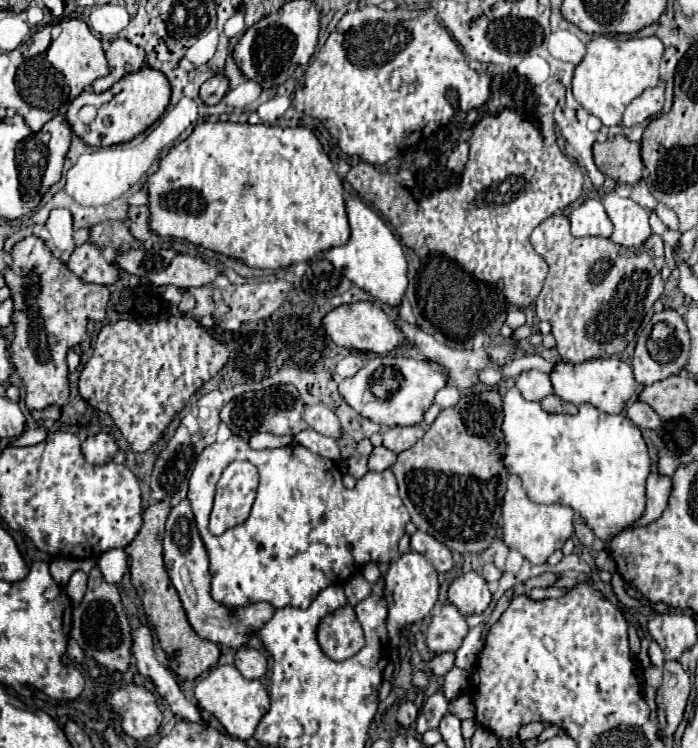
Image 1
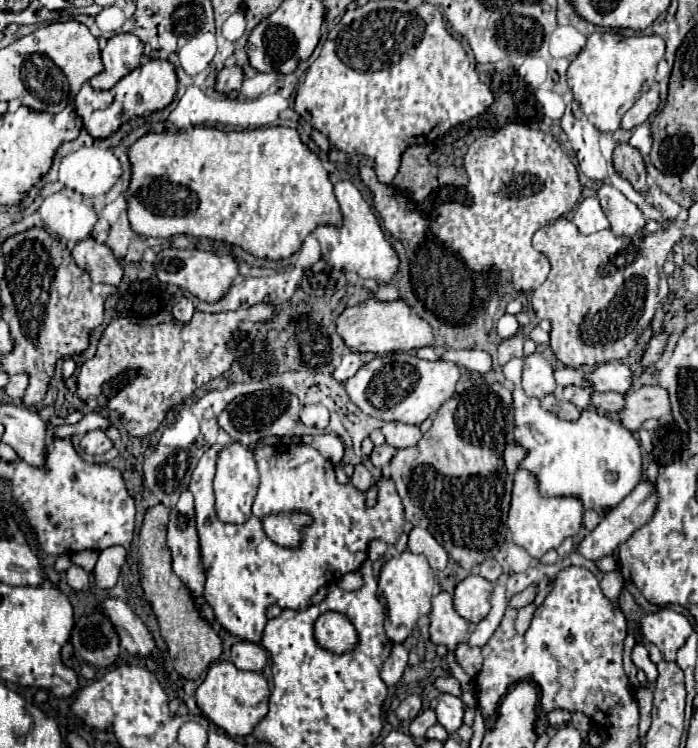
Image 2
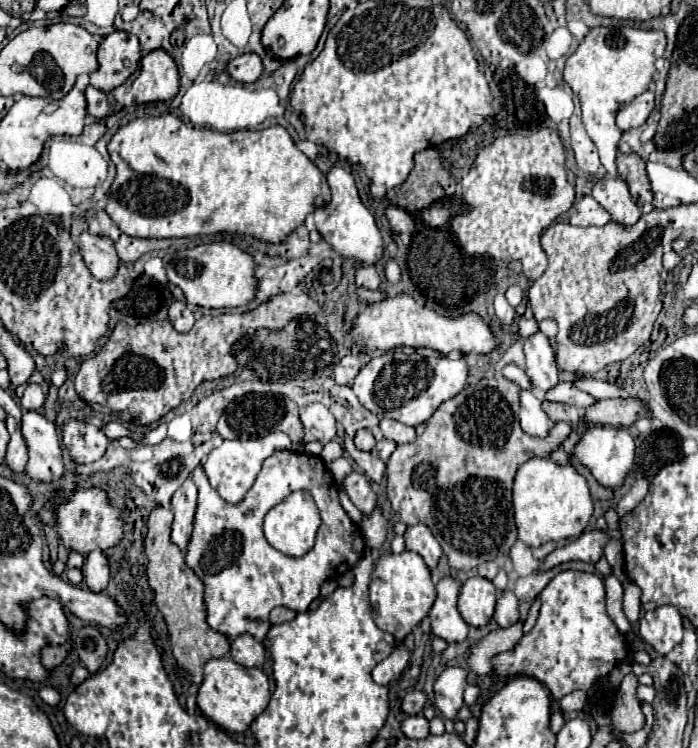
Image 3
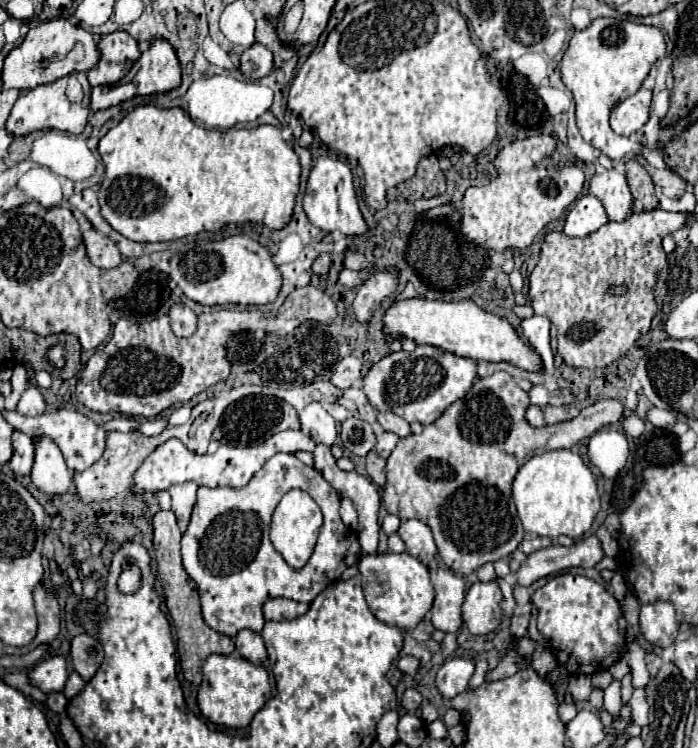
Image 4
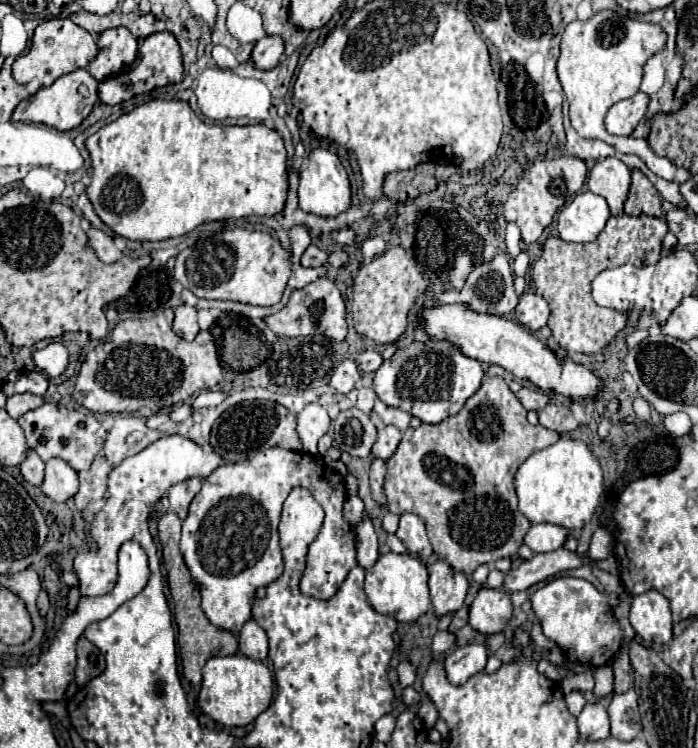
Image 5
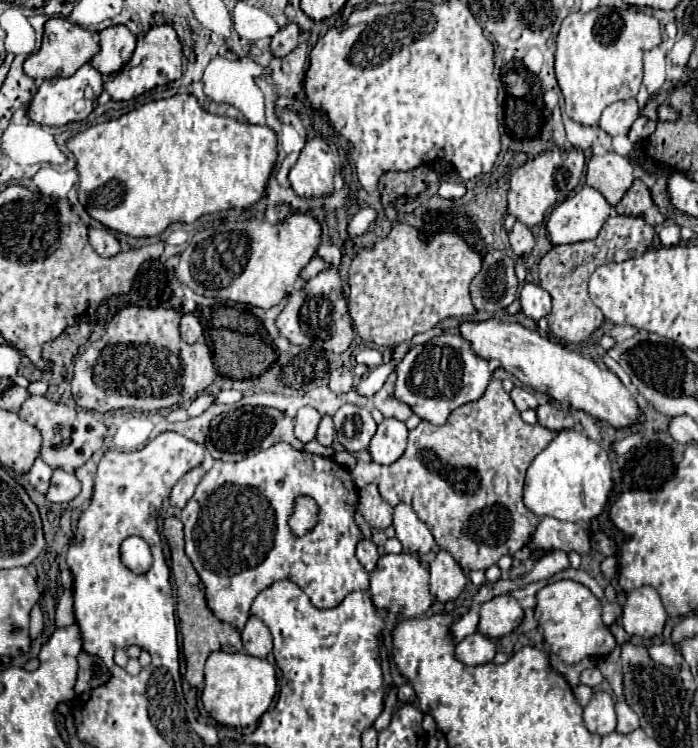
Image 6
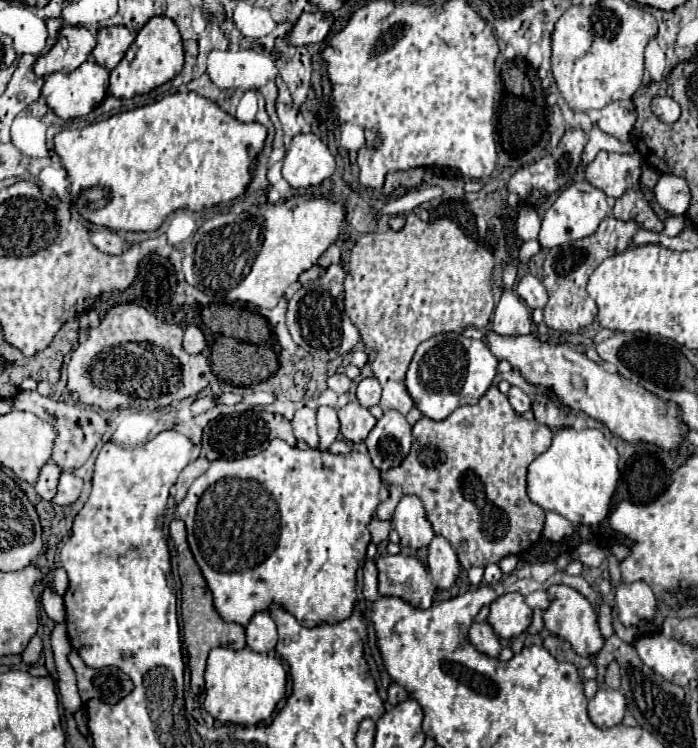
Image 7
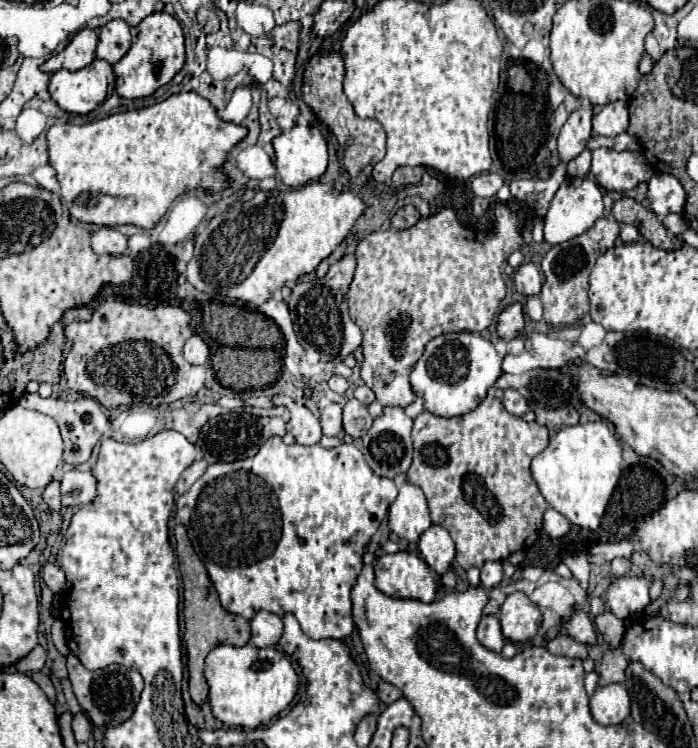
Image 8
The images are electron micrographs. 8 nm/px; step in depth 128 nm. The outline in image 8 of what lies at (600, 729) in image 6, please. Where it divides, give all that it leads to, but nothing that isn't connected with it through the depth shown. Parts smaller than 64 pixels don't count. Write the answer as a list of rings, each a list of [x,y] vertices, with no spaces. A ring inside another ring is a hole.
[[[608,684],[596,688],[594,696],[590,698],[590,712],[602,726],[624,722],[630,716],[630,696],[624,684]]]

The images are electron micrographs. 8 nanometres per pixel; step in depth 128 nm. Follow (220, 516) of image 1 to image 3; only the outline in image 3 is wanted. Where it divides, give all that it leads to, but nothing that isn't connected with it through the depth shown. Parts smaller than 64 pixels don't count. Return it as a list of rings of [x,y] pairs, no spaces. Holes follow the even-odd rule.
[[[272,432],[264,438],[258,440],[224,440],[224,444],[216,450],[212,450],[206,458],[206,462],[202,464],[204,472],[206,473],[209,483],[230,504],[236,504],[244,498],[244,494],[250,490],[250,486],[254,484],[256,476],[261,470],[262,464],[266,458],[272,456],[278,450],[290,450],[292,440],[288,434],[284,432]],[[230,484],[230,488],[228,488]]]

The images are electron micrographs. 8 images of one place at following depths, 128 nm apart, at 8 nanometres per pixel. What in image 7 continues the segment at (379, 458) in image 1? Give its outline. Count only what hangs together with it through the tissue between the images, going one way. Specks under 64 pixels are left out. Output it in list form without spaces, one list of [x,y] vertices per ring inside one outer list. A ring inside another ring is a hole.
[[[388,410],[376,422],[364,444],[376,470],[386,472],[390,468],[398,468],[410,452],[412,426],[400,412]]]

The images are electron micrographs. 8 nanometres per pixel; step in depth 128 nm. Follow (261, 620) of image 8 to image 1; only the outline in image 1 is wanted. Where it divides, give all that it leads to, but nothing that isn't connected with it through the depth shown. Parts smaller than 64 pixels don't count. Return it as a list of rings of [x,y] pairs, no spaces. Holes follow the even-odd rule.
[[[238,648],[234,654],[234,666],[240,670],[240,674],[248,680],[262,678],[268,670],[266,656],[260,654],[254,648]]]

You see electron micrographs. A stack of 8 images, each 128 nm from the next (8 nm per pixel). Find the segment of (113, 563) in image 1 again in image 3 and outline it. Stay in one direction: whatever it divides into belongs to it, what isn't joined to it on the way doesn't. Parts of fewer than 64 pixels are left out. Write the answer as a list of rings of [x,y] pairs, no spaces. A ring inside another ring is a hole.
[[[92,550],[88,554],[88,558],[84,562],[84,568],[82,568],[82,574],[84,574],[86,586],[92,592],[102,592],[102,588],[108,586],[110,570],[108,570],[108,560],[102,554],[102,550]]]

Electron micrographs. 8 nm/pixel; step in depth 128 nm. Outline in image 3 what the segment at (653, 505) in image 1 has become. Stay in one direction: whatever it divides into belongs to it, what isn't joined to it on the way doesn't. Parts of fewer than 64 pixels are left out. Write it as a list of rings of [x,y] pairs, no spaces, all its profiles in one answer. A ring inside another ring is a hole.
[[[592,530],[592,532],[584,532],[578,540],[566,544],[564,548],[556,548],[554,552],[550,552],[538,572],[546,572],[558,564],[566,564],[566,562],[572,562],[572,560],[582,560],[582,562],[590,562],[590,564],[596,564],[602,554],[604,554],[604,546],[608,542],[608,534],[606,532],[600,532],[600,530]]]

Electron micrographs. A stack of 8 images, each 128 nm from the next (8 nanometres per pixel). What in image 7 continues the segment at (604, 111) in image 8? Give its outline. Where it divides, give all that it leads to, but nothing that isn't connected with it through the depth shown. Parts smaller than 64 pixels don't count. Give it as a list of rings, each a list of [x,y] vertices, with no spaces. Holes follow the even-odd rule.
[[[620,100],[620,102],[612,102],[602,108],[598,128],[602,132],[618,138],[620,142],[628,142],[634,122],[636,122],[634,104],[630,100]]]

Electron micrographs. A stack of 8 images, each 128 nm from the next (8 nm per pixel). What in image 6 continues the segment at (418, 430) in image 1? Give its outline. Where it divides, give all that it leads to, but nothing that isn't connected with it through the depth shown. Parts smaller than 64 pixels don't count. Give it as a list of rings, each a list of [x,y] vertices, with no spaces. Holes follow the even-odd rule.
[[[396,370],[390,372],[386,384],[374,396],[374,406],[384,414],[384,418],[398,418],[398,420],[404,420],[406,422],[410,418],[410,414],[412,414],[412,408],[392,396],[394,384],[396,384]]]

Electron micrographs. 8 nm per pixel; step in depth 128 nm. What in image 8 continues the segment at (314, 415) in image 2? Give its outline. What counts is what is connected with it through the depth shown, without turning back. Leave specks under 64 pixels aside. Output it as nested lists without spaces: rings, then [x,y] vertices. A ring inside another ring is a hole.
[[[281,394],[273,397],[274,405],[284,405],[290,410],[290,422],[288,422],[288,430],[294,434],[298,444],[316,444],[322,436],[322,428],[320,428],[320,420],[306,408],[306,406],[298,406],[294,401]]]

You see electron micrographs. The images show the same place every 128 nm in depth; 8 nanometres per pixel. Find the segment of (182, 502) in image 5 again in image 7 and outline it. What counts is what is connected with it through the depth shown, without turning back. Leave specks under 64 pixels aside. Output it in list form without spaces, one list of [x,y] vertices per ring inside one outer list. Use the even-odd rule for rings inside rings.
[[[202,456],[202,458],[190,462],[190,464],[180,472],[178,482],[176,482],[176,502],[180,502],[180,500],[186,496],[188,488],[192,486],[192,482],[194,482],[198,476],[202,476],[202,474],[208,470],[208,466],[210,466],[210,462]]]

